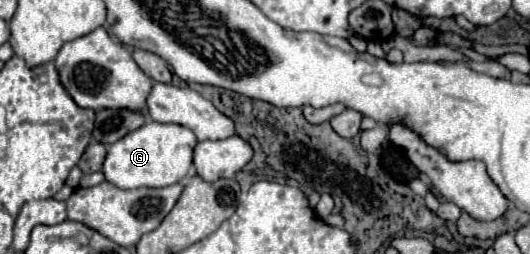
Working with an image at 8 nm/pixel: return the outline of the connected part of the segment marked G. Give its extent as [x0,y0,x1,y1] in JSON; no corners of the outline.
[101,121,197,189]

